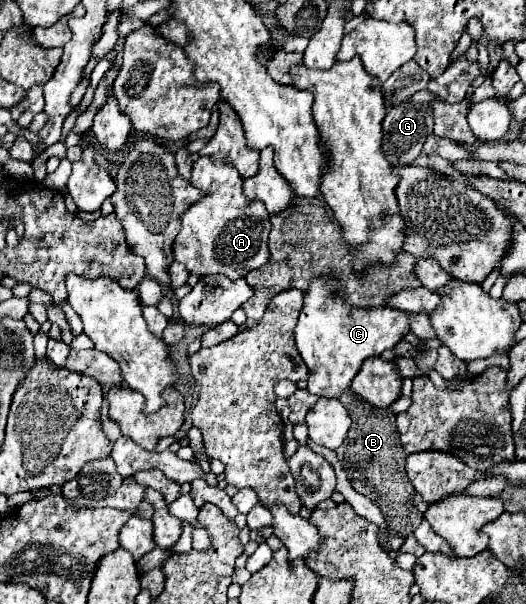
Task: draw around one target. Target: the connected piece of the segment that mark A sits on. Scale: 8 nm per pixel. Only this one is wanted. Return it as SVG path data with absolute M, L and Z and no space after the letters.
M200 156L194 162L190 184L206 192L206 198L184 212L182 228L172 244L174 262L184 264L186 270L196 276L224 274L230 280L244 278L250 270L262 268L270 260L270 214L260 200L246 200L236 168L226 160Z

